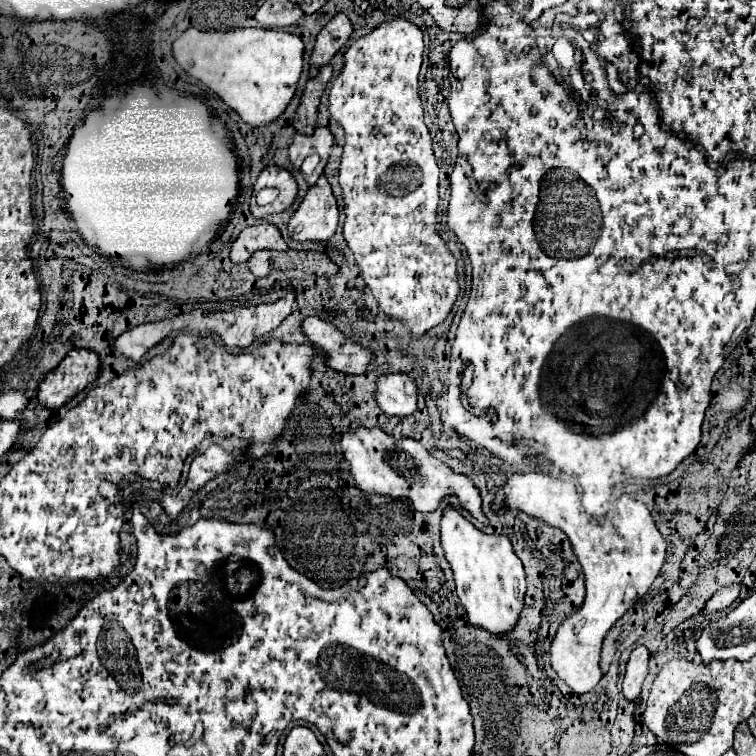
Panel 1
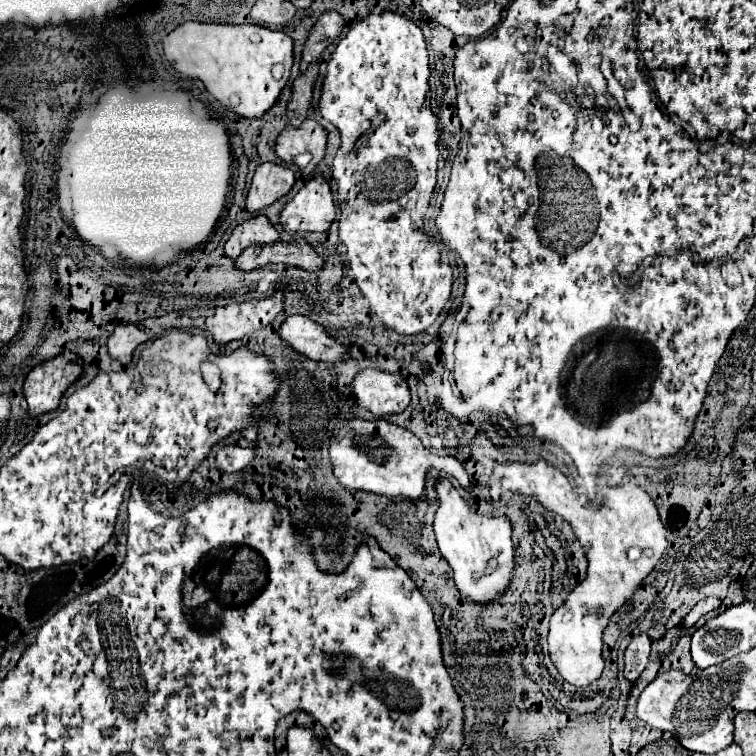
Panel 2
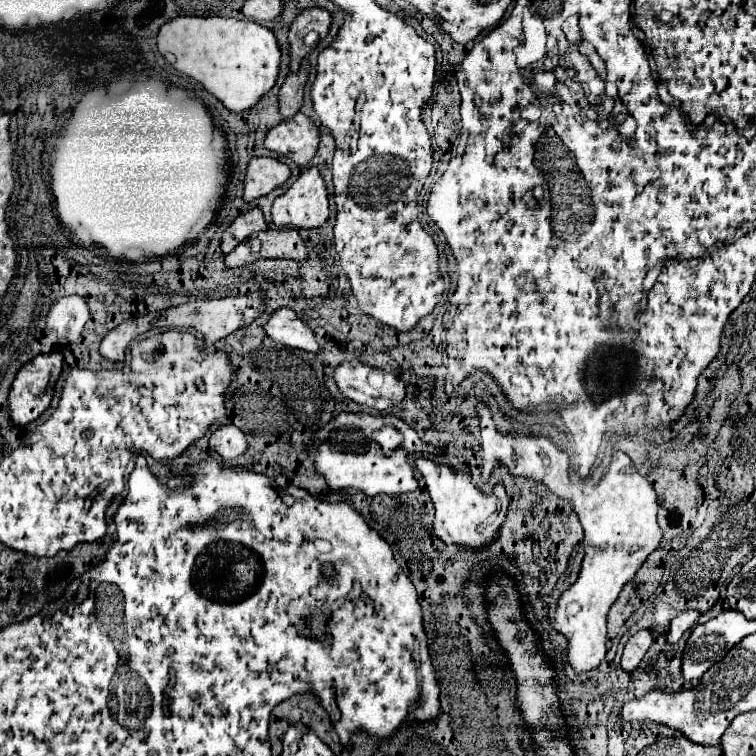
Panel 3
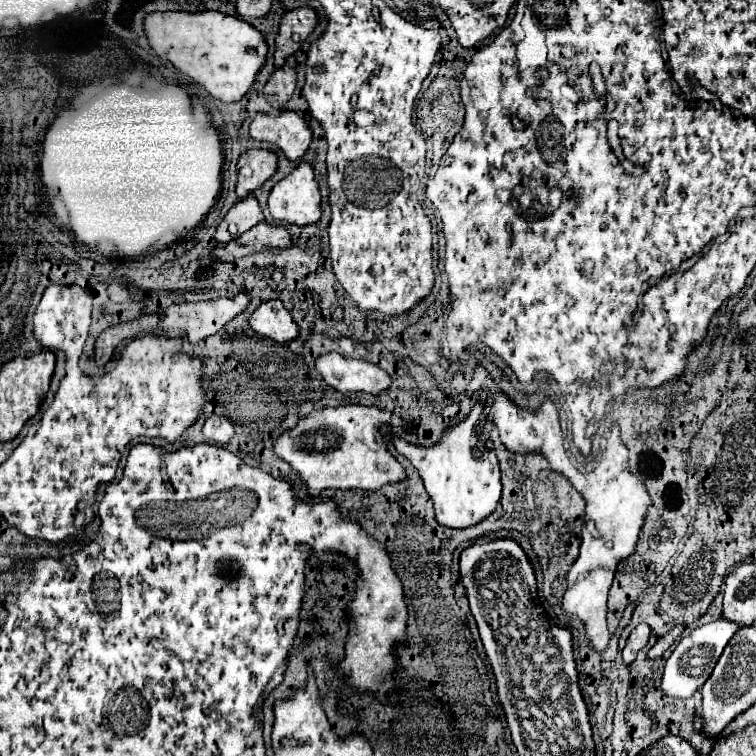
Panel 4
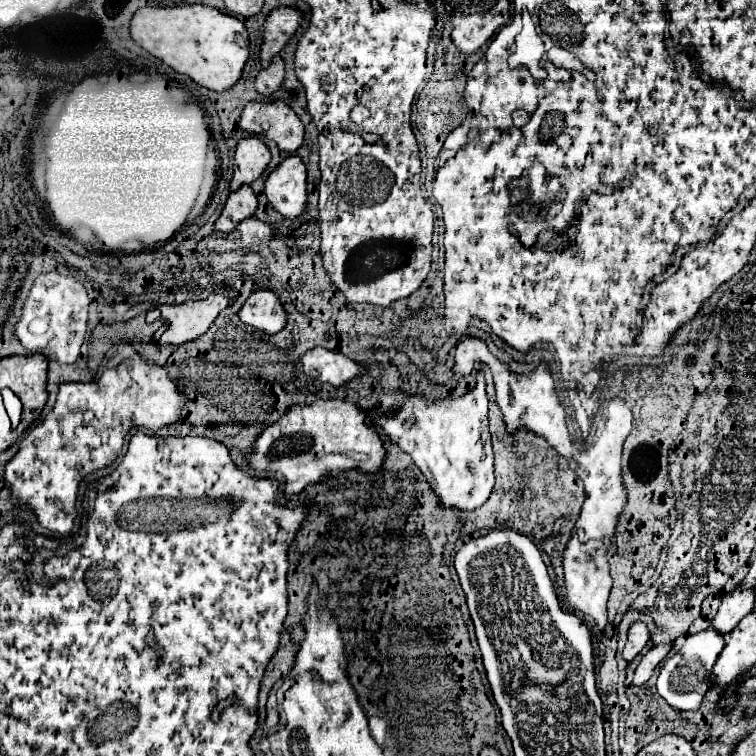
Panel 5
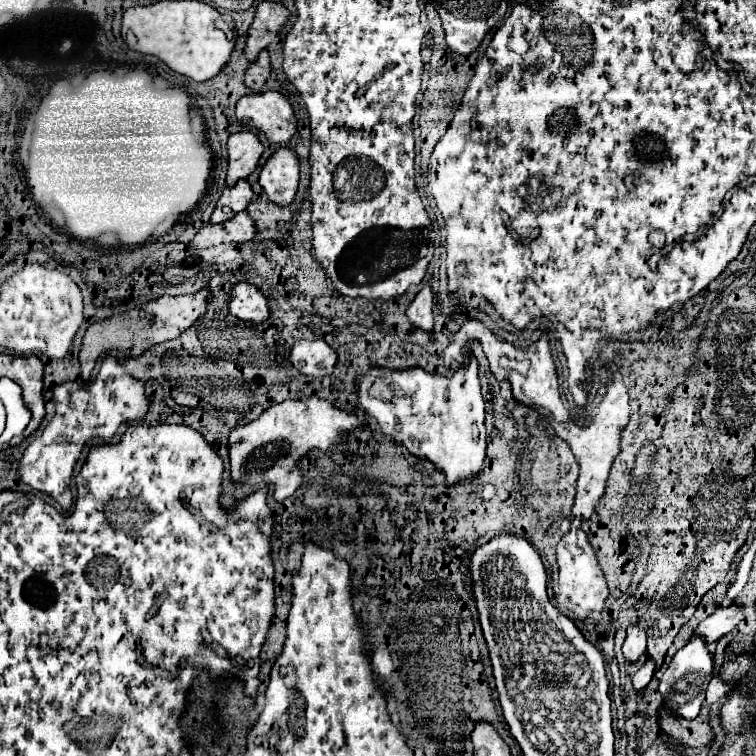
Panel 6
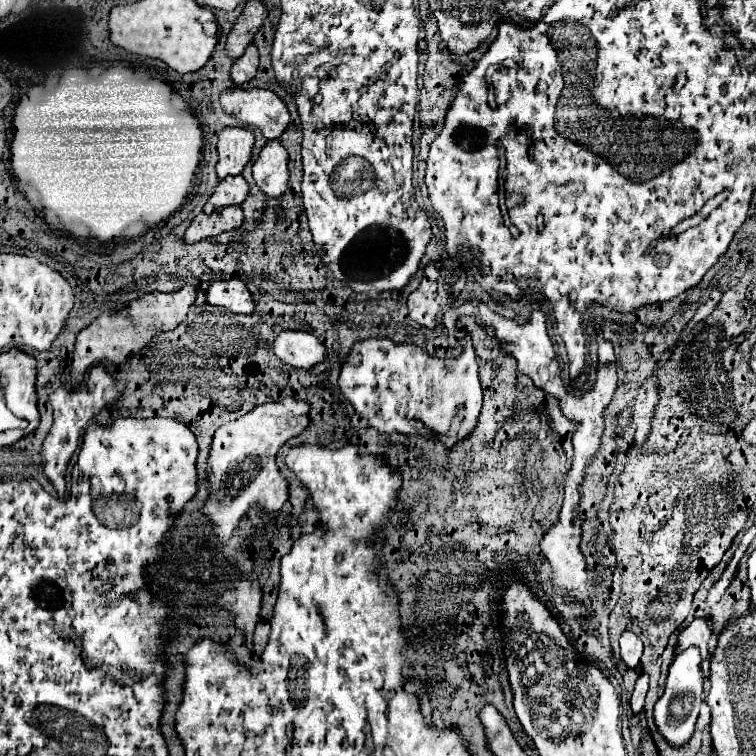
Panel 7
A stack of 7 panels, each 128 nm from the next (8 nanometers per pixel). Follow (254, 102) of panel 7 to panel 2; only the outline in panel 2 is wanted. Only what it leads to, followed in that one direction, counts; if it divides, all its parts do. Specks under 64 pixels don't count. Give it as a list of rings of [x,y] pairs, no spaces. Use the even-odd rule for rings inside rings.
[[[304,120],[300,128],[286,126],[286,130],[276,140],[276,154],[286,164],[290,164],[294,156],[302,152],[310,152],[312,160],[306,168],[302,168],[302,174],[310,176],[318,166],[318,162],[324,158],[326,142],[328,142],[328,132],[316,120]]]

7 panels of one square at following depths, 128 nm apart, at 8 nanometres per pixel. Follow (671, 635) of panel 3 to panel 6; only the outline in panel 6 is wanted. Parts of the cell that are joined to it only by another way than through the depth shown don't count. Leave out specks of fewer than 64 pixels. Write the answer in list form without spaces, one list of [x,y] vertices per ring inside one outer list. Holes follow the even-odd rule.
[[[648,658],[644,662],[644,666],[632,676],[632,684],[634,684],[634,690],[642,690],[654,676],[654,662]]]

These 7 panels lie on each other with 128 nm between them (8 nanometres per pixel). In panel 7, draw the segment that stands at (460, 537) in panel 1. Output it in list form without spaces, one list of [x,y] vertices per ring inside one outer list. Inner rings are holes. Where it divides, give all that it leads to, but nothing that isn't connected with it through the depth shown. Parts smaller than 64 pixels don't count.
[[[388,338],[358,342],[342,366],[338,388],[378,432],[438,438],[446,450],[474,432],[482,408],[478,364],[470,338],[464,342],[462,356],[450,360],[434,358],[412,344],[394,346]]]

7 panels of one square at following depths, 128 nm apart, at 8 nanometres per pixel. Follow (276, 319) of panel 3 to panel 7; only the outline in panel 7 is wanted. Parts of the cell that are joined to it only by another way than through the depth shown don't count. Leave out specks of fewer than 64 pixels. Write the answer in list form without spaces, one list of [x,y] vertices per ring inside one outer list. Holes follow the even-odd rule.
[[[238,278],[212,282],[206,292],[206,300],[208,300],[208,304],[224,306],[234,314],[252,314],[256,308],[250,290]]]

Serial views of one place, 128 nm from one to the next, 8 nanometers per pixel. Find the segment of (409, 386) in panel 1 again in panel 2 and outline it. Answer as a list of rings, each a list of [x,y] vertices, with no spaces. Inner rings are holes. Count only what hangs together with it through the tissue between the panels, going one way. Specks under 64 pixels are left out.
[[[362,370],[354,378],[352,388],[358,404],[378,418],[386,414],[400,414],[410,404],[410,390],[400,374]]]

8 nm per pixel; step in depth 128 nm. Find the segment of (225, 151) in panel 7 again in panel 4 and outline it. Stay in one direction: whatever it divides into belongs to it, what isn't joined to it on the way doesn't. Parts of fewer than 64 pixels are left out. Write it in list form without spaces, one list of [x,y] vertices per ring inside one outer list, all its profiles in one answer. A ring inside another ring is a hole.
[[[246,150],[238,160],[238,184],[236,194],[240,198],[250,196],[278,170],[278,156],[270,150]]]

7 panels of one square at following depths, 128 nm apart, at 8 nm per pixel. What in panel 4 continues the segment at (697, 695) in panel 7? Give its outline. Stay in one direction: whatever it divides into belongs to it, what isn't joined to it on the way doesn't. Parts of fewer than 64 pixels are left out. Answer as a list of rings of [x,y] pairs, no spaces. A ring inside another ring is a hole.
[[[720,618],[720,620],[708,622],[704,626],[698,626],[690,632],[686,632],[686,636],[680,640],[680,644],[674,648],[672,656],[666,662],[664,676],[662,676],[662,690],[674,698],[690,698],[708,680],[708,676],[712,674],[724,646],[730,642],[730,638],[738,630],[740,630],[740,624],[726,620],[726,618]]]

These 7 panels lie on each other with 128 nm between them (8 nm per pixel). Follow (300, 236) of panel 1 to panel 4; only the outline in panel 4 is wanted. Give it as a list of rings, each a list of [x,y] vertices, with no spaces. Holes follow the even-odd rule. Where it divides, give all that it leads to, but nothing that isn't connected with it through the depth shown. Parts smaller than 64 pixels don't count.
[[[302,162],[292,174],[272,188],[268,210],[274,220],[296,226],[306,226],[320,220],[320,186],[314,180],[310,164]]]

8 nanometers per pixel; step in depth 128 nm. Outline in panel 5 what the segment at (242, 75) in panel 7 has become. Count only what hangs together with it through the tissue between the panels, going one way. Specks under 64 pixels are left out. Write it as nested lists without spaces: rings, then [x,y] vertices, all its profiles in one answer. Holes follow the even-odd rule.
[[[276,56],[268,68],[264,68],[256,78],[256,90],[266,90],[266,94],[274,94],[284,80],[284,60]]]

